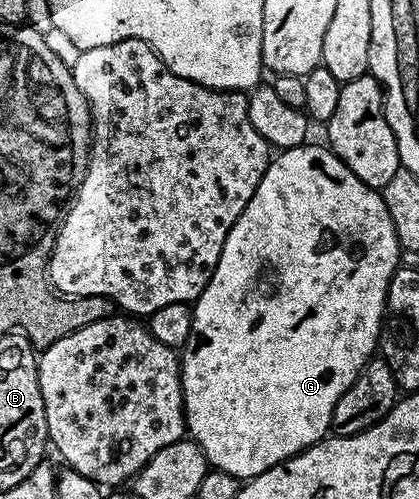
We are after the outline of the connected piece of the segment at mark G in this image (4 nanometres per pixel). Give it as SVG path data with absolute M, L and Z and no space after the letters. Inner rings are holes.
M329 146L288 147L279 150L271 158L268 169L252 193L252 201L244 205L244 213L232 225L220 253L220 261L200 297L192 304L194 330L190 340L180 351L182 365L182 404L186 410L186 429L189 438L200 445L211 468L232 473L240 481L255 479L270 467L280 465L284 460L308 450L331 430L330 422L336 401L348 393L356 377L368 360L375 358L379 350L378 336L382 333L382 316L386 314L386 294L395 271L400 266L398 251L400 244L392 217L382 200L381 190L369 187L344 161L335 157Z

